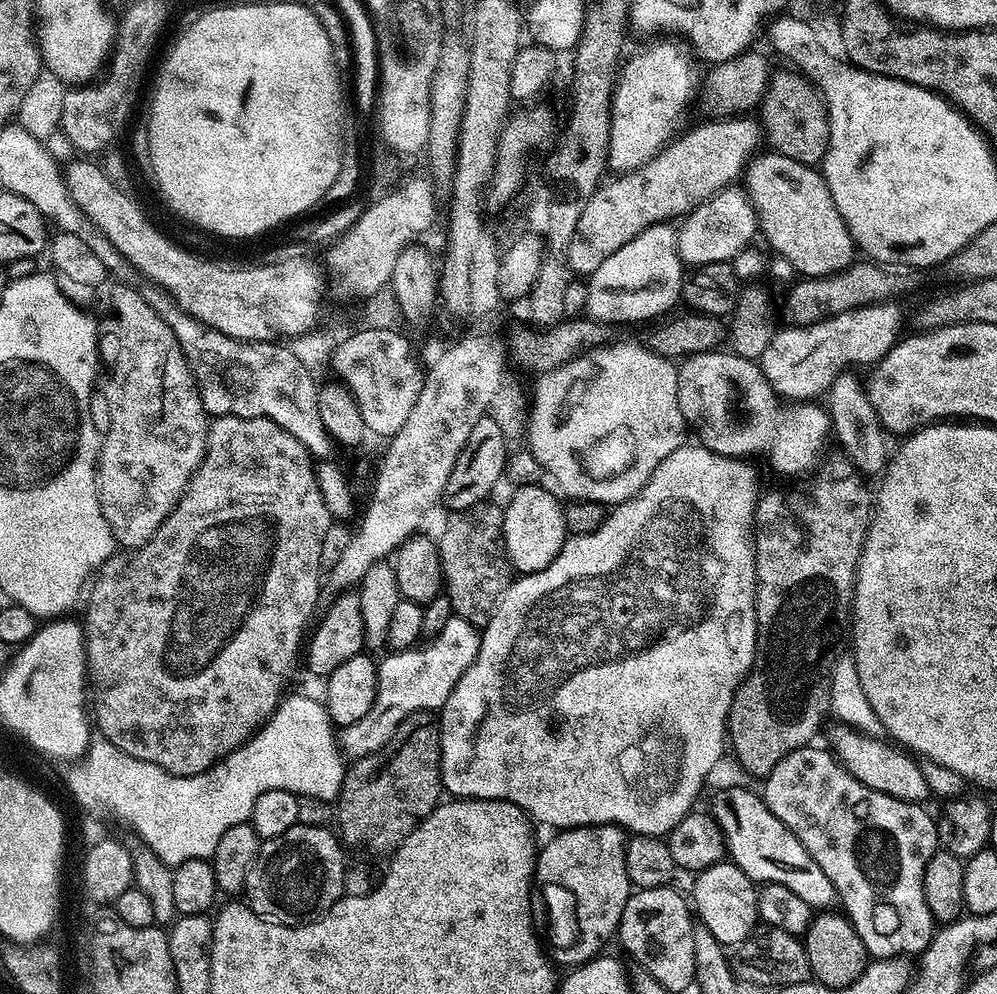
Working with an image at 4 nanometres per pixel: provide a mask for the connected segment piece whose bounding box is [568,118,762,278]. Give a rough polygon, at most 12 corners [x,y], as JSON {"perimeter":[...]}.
{"perimeter":[[761,125],[677,135],[585,202],[568,266],[591,276],[642,230],[729,187]]}

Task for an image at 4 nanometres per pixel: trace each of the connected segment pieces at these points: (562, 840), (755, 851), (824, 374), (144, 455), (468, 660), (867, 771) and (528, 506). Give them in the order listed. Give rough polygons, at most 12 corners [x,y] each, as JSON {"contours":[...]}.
{"contours":[[[618,824],[539,849],[551,959],[579,966],[617,935],[634,891]],[[734,788],[714,815],[731,861],[832,910],[834,882],[759,793]],[[892,302],[781,327],[758,359],[785,401],[896,345]],[[117,283],[96,493],[146,546],[208,450],[174,330]],[[453,614],[423,645],[376,669],[366,718],[341,753],[374,754],[410,714],[443,708],[478,654],[481,629]],[[841,722],[830,751],[870,790],[924,802],[924,769],[887,739]],[[540,484],[504,508],[504,548],[520,574],[546,570],[566,539],[561,501]]]}

